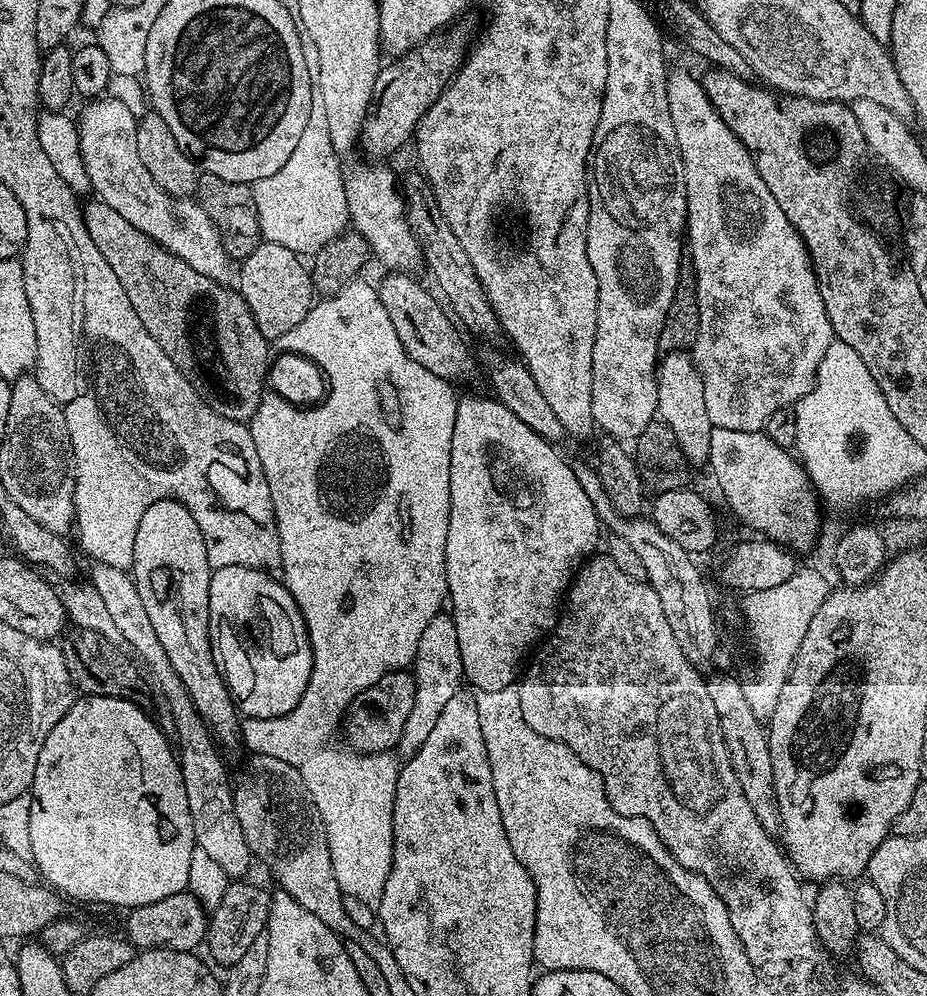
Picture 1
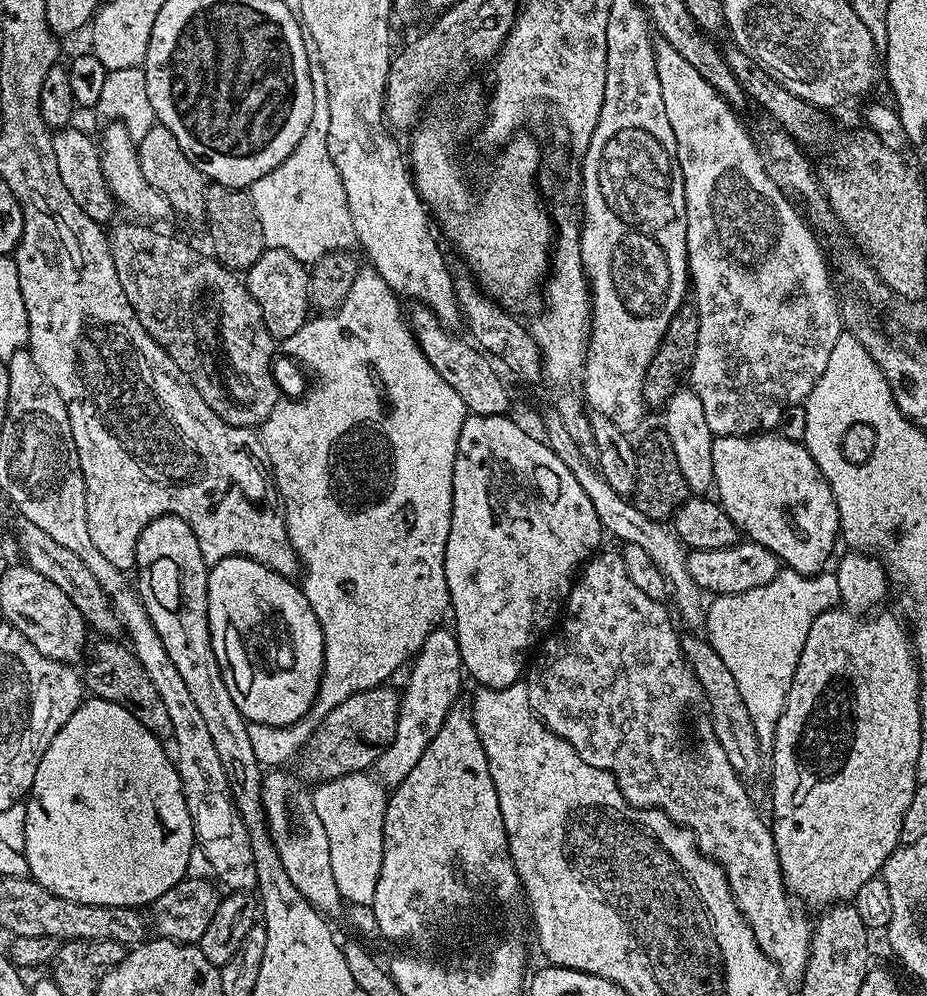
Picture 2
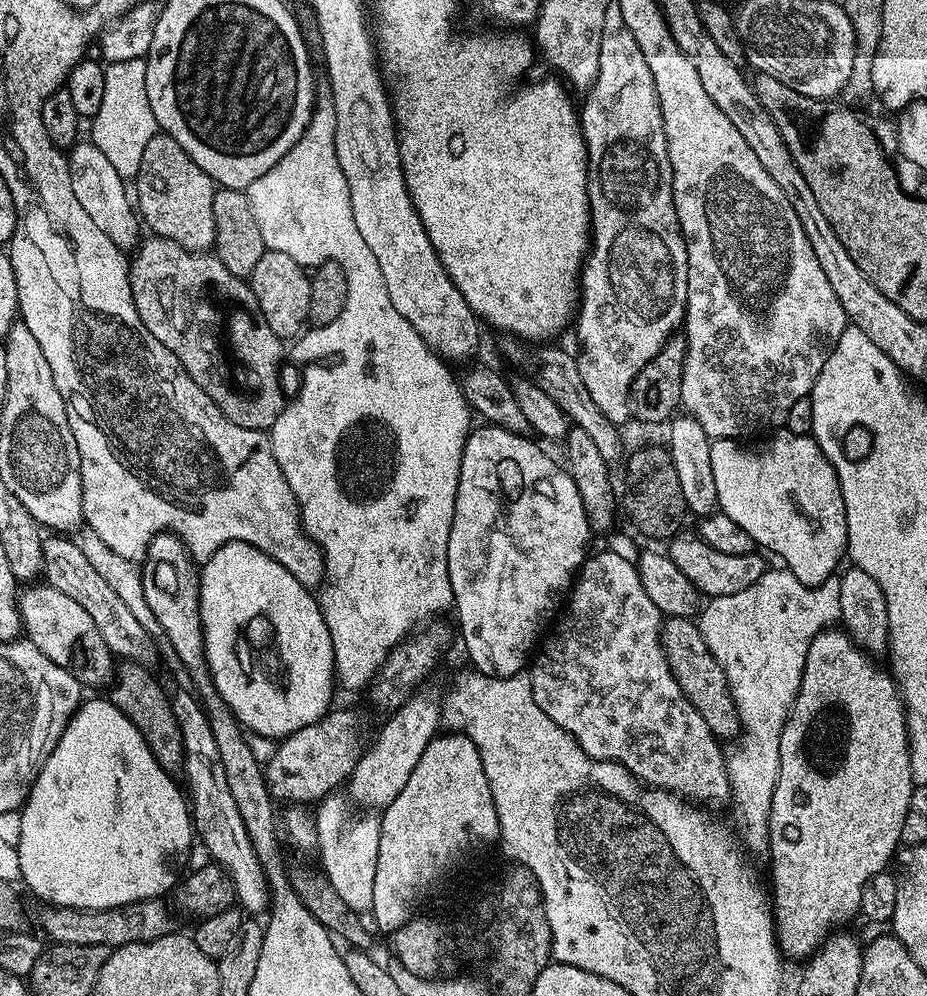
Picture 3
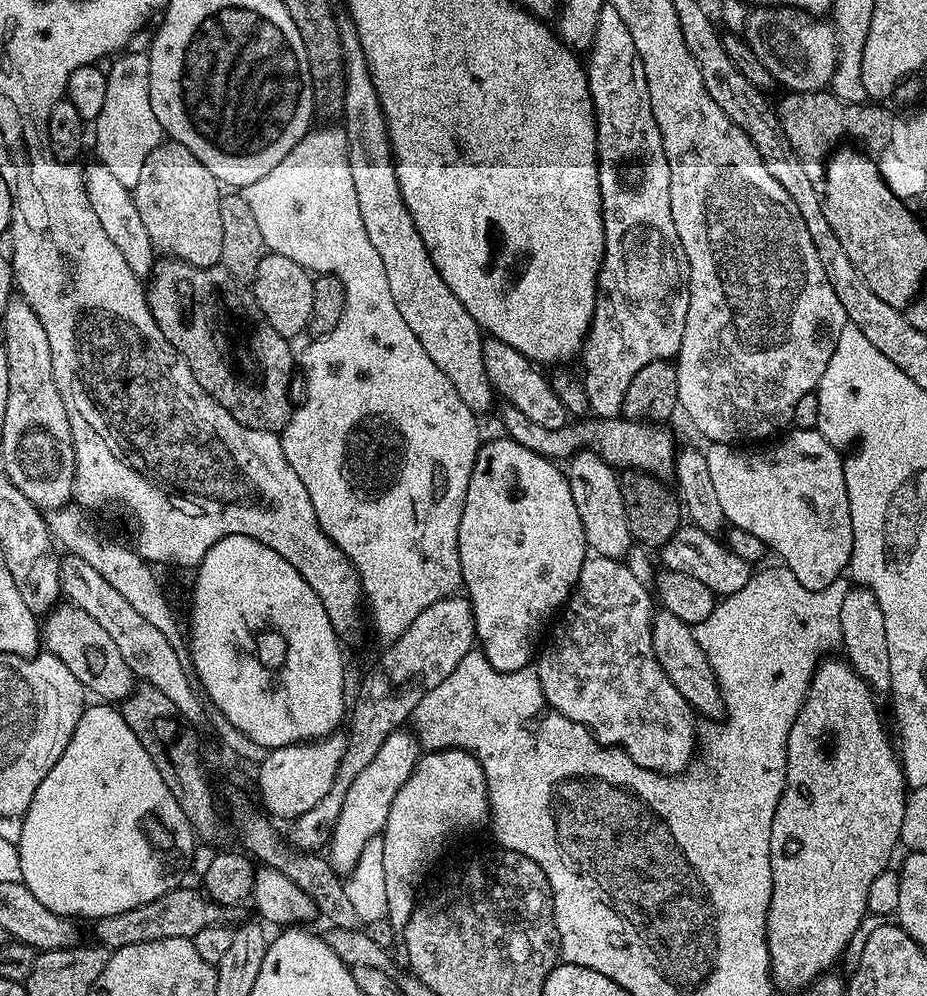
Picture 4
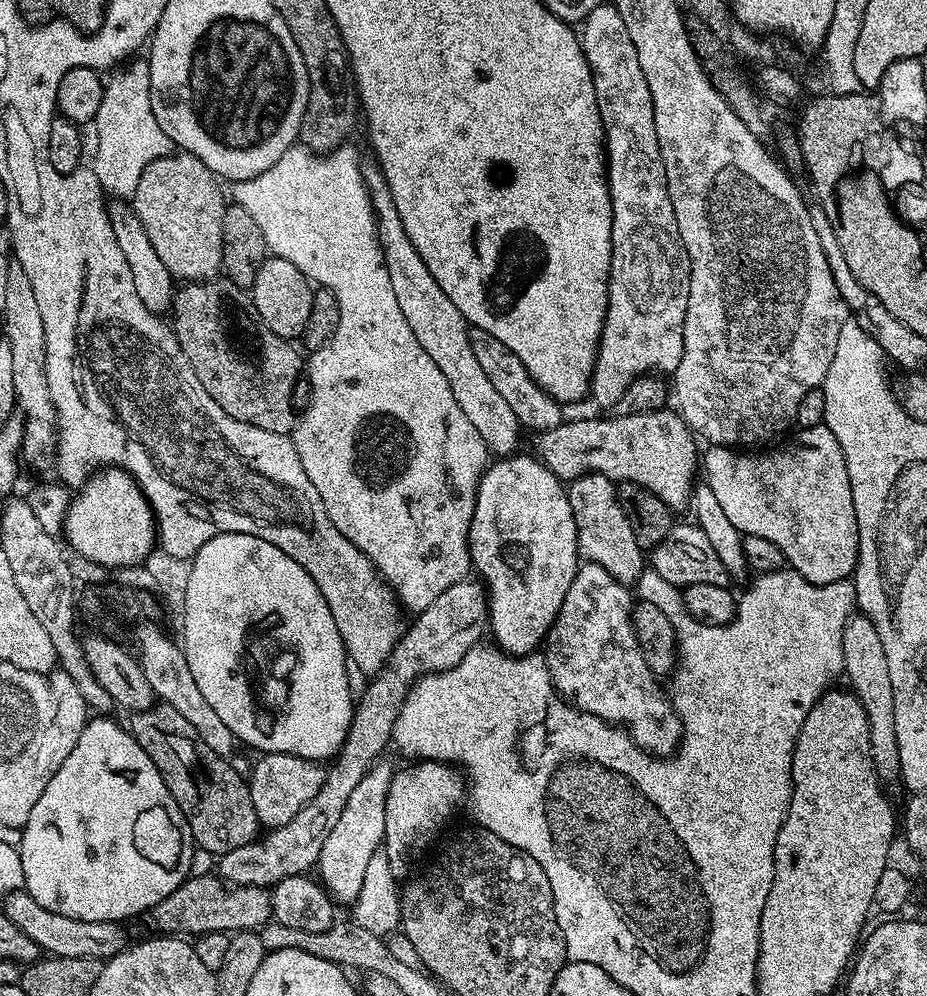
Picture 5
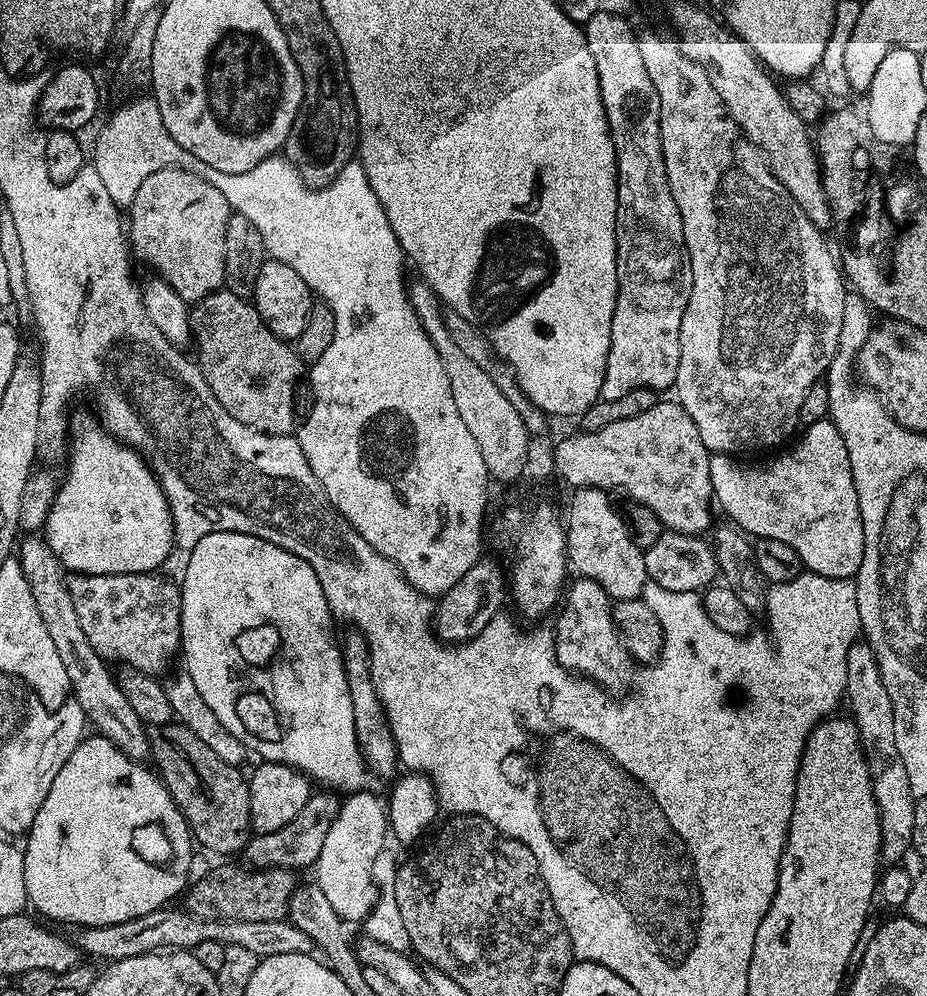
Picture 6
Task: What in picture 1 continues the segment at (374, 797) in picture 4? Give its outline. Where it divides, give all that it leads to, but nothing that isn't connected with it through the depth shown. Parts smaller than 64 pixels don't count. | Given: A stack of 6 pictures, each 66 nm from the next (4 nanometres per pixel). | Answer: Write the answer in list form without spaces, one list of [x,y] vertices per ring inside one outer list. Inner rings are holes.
[[[441,610],[437,616],[430,618],[430,623],[426,625],[422,639],[418,642],[414,675],[416,678],[414,710],[406,720],[406,730],[398,745],[399,755],[404,758],[412,756],[422,746],[422,742],[430,738],[430,733],[434,731],[442,709],[446,707],[446,701],[453,694],[458,694],[458,690],[465,683],[462,646],[458,646],[458,626],[454,626],[451,615],[447,611]]]

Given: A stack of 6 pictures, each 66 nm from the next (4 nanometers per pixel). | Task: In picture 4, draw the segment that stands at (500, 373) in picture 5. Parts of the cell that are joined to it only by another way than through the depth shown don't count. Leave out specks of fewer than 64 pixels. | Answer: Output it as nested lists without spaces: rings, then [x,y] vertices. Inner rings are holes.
[[[485,339],[482,346],[482,358],[486,366],[488,381],[492,383],[493,389],[499,395],[501,392],[507,403],[522,410],[522,414],[526,414],[530,422],[534,422],[537,426],[546,426],[546,430],[558,430],[564,424],[569,423],[570,417],[566,406],[562,406],[558,394],[552,389],[551,379],[547,375],[543,376],[540,373],[543,371],[532,361],[527,360],[521,352],[514,350],[514,346],[501,340]]]

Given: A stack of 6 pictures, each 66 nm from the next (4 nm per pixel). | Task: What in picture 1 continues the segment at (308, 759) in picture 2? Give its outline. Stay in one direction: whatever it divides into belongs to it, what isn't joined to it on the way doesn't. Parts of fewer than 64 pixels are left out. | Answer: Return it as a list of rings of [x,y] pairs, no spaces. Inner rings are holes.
[[[408,670],[388,672],[382,678],[378,678],[378,682],[374,682],[374,686],[370,686],[353,702],[348,710],[348,715],[342,721],[343,735],[348,735],[347,747],[358,752],[392,752],[399,745],[400,739],[403,738],[406,720],[410,718],[410,712],[414,710],[415,689],[415,675]]]

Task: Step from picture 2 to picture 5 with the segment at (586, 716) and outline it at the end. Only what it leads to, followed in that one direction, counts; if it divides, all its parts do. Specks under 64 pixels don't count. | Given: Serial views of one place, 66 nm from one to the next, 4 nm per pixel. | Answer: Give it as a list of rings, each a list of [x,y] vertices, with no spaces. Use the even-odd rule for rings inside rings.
[[[581,563],[574,574],[574,582],[570,582],[570,590],[566,590],[566,598],[562,598],[556,620],[548,630],[542,648],[544,665],[548,667],[552,685],[572,707],[623,728],[643,752],[668,758],[680,747],[680,715],[672,707],[669,693],[660,689],[661,681],[650,670],[648,659],[644,657],[632,625],[634,596],[632,600],[628,592],[631,592],[629,585],[616,580],[602,566]]]

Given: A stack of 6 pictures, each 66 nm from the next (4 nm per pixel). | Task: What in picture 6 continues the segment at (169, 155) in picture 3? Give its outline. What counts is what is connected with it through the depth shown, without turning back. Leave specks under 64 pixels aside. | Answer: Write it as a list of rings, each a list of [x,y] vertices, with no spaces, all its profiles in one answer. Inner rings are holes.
[[[163,168],[150,174],[150,178],[138,186],[130,206],[131,212],[132,225],[127,225],[126,232],[135,259],[145,260],[150,267],[157,268],[159,279],[165,280],[183,300],[195,302],[224,288],[226,222],[234,213],[228,200],[222,198],[222,190],[210,186],[210,182],[206,182],[197,172],[189,172],[186,168]]]

